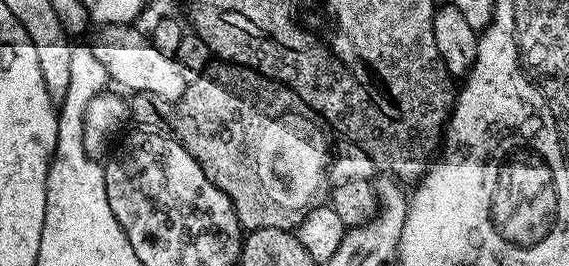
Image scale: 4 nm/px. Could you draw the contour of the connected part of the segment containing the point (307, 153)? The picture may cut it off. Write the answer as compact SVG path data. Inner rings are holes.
M212 61L201 77L188 83L185 93L175 103L173 135L195 158L197 165L201 165L205 177L209 177L215 188L229 197L242 227L247 231L289 231L298 228L305 212L312 206L311 198L325 183L329 166L329 143L327 147L324 128L312 115L311 108L301 101L301 97L260 71L240 67L238 63Z

